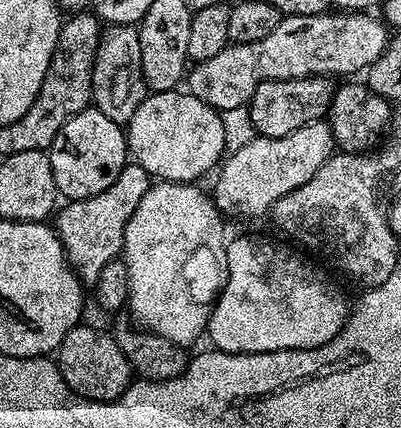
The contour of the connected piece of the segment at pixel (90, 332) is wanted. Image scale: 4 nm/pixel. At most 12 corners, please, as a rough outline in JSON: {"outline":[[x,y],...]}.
{"outline":[[77,325],[58,364],[88,401],[117,401],[134,377],[111,332]]}

